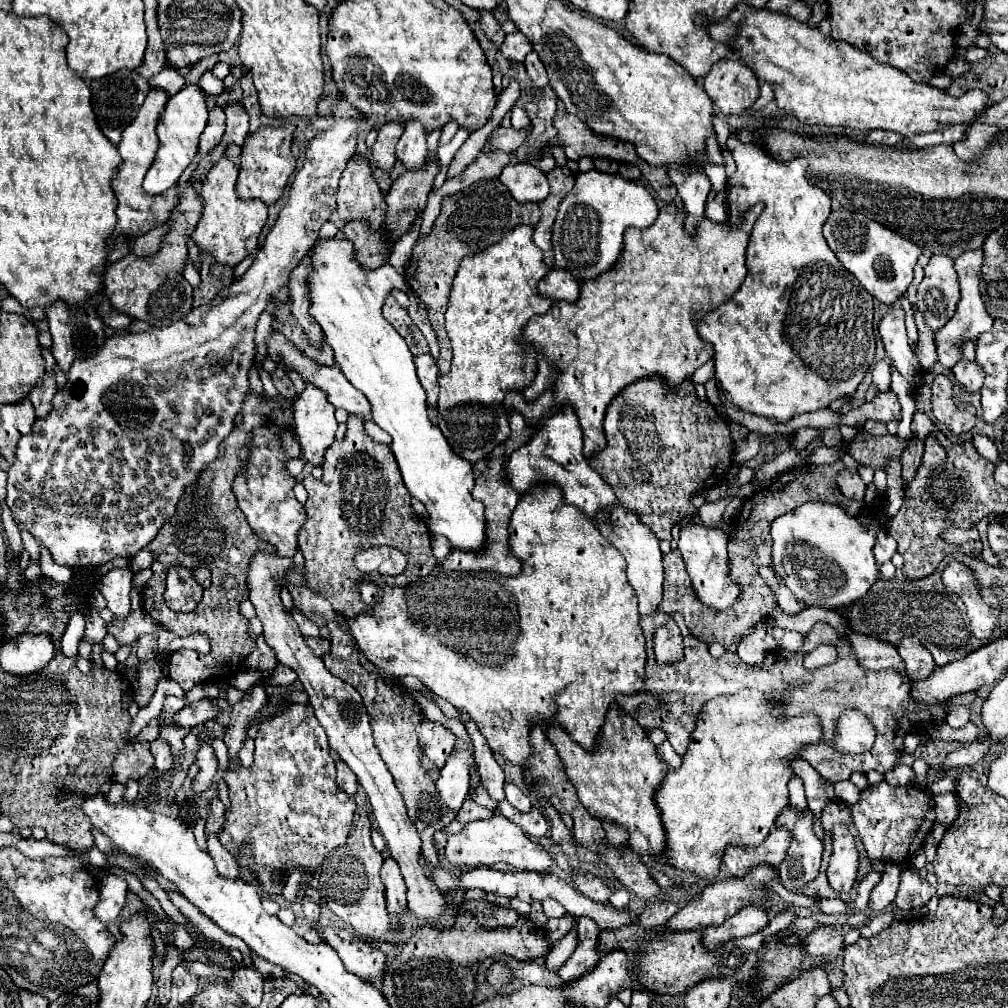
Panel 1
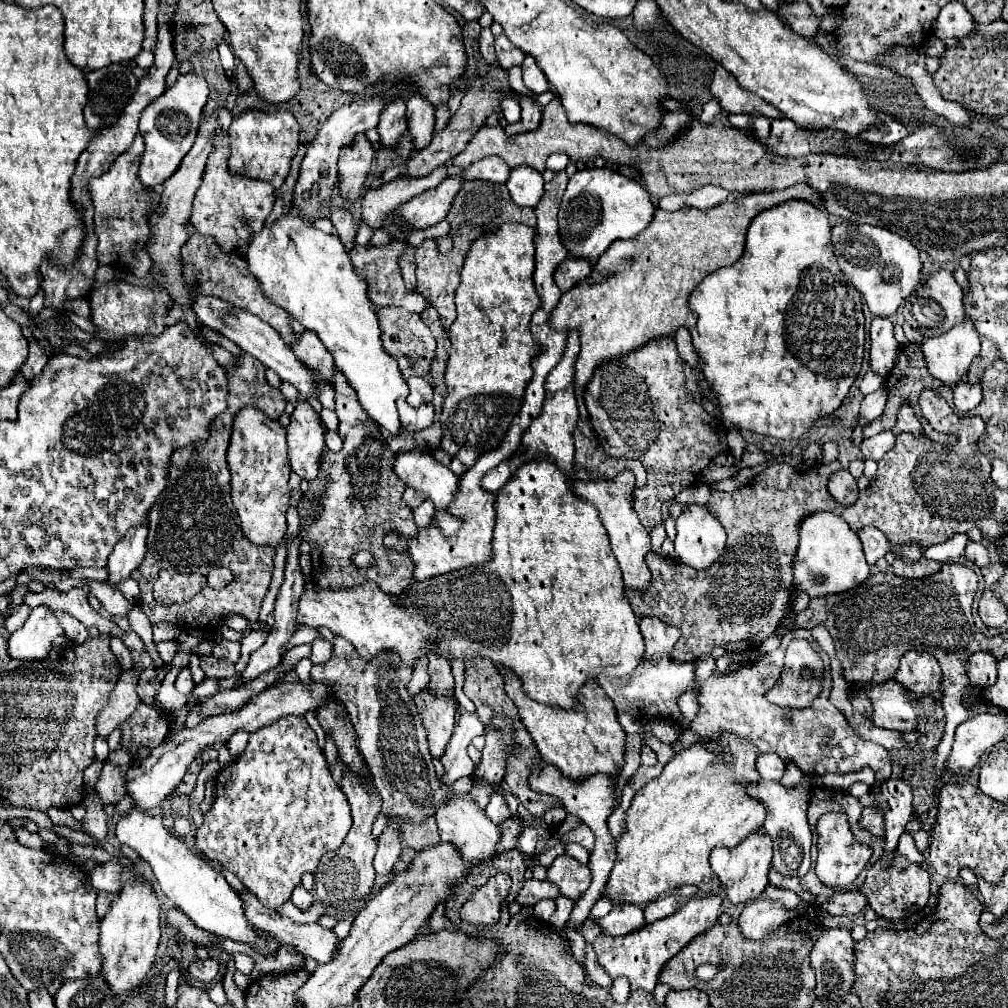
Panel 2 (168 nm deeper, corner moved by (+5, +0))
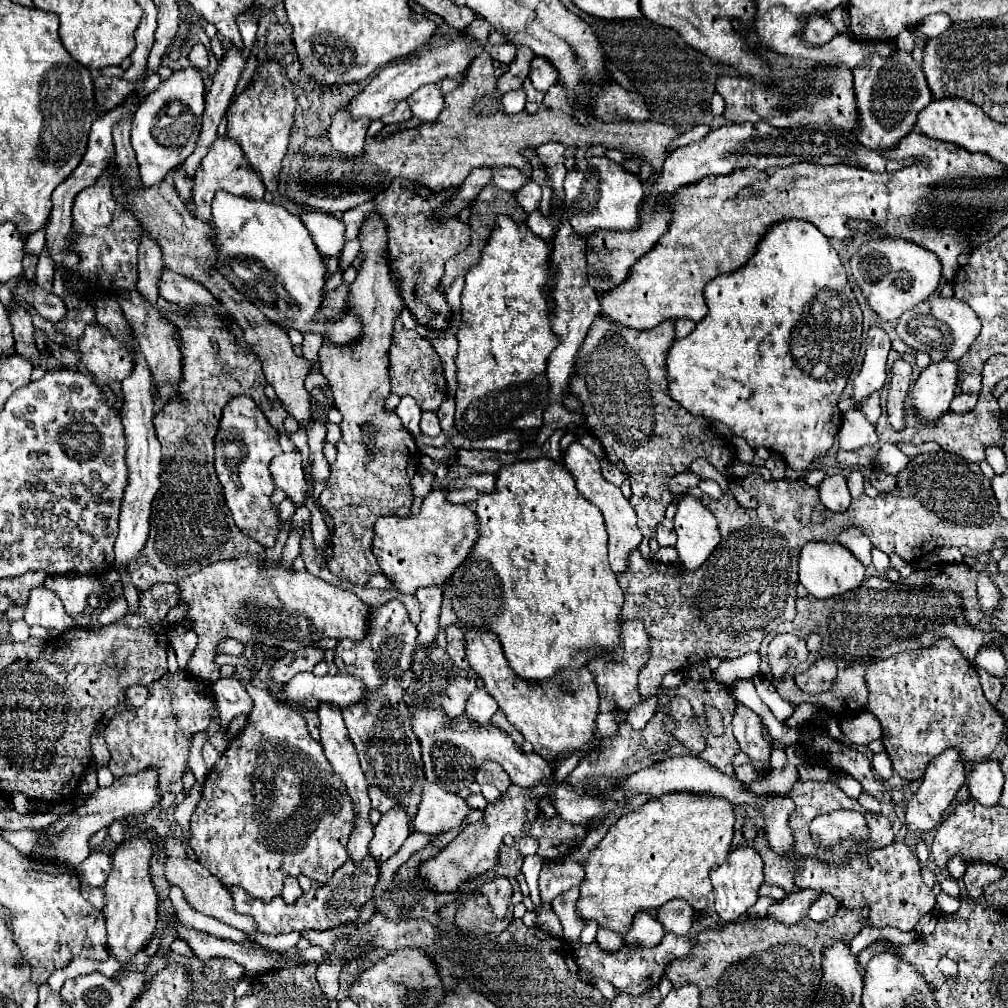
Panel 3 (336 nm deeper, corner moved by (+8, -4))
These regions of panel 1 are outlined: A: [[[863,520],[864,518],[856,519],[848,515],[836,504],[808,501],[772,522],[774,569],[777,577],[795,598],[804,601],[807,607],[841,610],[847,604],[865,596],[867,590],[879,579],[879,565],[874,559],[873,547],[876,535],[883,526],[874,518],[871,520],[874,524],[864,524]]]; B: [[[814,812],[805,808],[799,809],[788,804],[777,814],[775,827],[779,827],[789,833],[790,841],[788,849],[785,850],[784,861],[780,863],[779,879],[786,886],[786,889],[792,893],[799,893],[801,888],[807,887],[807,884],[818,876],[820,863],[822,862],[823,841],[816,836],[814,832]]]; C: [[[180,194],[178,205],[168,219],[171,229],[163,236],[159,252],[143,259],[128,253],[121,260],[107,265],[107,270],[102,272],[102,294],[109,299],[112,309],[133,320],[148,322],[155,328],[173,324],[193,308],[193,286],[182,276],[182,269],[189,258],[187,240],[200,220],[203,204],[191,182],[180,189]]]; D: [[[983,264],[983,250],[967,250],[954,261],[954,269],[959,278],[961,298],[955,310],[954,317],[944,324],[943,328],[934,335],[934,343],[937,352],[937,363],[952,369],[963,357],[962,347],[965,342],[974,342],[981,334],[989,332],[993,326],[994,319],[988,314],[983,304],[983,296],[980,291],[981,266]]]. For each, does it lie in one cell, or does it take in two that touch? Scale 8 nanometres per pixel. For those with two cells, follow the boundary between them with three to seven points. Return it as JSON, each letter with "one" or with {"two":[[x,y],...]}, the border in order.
{"A":"one","B":"one","C":"one","D":"one"}

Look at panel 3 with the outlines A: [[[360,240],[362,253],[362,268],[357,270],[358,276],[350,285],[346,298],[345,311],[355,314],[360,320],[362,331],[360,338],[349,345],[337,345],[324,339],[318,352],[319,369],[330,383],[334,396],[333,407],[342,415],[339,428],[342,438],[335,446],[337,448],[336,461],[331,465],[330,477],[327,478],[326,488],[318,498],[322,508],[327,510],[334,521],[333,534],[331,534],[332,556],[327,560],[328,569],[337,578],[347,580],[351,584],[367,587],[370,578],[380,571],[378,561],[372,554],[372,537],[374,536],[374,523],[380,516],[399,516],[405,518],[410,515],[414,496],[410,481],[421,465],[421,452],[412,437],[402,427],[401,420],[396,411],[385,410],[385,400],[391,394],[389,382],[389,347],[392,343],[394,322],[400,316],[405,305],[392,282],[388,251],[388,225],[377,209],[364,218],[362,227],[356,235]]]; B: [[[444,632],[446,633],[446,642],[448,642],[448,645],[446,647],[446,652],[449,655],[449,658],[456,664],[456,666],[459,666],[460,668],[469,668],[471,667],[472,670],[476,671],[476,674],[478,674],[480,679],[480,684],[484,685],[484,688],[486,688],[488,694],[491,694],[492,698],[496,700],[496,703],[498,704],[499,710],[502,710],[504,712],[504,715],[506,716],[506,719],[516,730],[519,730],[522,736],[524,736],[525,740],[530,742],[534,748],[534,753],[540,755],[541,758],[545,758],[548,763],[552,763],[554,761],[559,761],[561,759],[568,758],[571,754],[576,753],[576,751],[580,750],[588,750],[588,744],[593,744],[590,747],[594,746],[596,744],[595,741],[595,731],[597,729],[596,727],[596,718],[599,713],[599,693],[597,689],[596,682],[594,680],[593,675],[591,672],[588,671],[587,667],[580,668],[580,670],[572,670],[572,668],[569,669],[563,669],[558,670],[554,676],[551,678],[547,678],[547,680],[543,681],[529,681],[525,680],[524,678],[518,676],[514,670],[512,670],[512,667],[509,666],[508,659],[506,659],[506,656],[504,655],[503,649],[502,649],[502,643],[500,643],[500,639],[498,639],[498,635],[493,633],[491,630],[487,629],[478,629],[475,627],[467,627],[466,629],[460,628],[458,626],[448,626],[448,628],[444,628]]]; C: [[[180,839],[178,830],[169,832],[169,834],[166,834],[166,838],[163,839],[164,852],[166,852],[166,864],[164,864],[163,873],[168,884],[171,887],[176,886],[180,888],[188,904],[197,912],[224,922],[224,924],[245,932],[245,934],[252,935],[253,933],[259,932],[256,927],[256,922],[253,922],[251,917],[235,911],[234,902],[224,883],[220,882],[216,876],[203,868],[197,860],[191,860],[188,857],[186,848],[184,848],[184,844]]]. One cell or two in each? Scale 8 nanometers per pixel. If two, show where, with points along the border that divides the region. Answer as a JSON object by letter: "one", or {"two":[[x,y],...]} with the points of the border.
{"A":"one","B":{"two":[[465,629],[463,631],[463,639],[469,666]]},"C":"one"}

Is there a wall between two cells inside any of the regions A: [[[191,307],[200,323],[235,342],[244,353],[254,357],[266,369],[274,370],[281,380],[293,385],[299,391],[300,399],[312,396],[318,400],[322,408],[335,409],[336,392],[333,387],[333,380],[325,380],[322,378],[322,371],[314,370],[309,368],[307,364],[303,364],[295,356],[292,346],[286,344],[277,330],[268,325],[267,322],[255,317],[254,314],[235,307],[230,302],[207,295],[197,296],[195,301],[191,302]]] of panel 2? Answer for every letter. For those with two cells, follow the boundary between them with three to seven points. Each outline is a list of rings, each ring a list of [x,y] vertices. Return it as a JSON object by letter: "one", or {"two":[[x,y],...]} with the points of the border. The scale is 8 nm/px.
{"A":"one"}

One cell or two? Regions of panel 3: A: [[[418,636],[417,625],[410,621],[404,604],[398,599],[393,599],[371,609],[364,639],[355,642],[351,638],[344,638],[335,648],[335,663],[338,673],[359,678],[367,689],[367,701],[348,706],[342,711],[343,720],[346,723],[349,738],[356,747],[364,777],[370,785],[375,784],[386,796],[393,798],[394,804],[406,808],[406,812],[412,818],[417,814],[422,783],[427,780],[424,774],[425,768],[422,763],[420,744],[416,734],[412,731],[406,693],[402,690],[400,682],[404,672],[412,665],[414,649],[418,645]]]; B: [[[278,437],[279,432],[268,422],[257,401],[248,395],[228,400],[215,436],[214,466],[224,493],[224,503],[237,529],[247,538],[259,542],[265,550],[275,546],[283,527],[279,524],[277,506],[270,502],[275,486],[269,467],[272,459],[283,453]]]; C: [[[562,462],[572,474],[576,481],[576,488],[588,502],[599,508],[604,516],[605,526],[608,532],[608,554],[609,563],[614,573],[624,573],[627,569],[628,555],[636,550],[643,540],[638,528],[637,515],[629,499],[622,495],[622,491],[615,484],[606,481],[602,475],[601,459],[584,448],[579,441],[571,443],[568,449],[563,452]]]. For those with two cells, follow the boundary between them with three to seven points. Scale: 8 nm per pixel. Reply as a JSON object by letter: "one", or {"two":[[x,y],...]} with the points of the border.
{"A":"one","B":"one","C":"one"}

